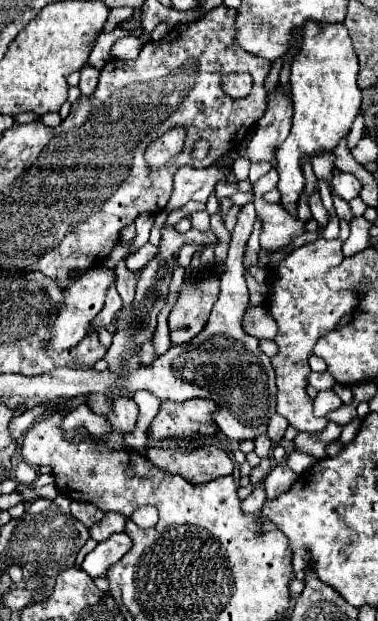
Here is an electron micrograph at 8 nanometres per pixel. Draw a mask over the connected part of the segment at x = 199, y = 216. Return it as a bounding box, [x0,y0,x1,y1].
[192,211,210,233]

